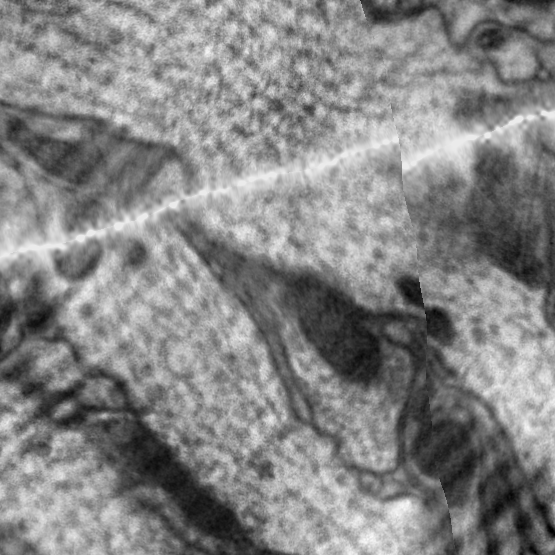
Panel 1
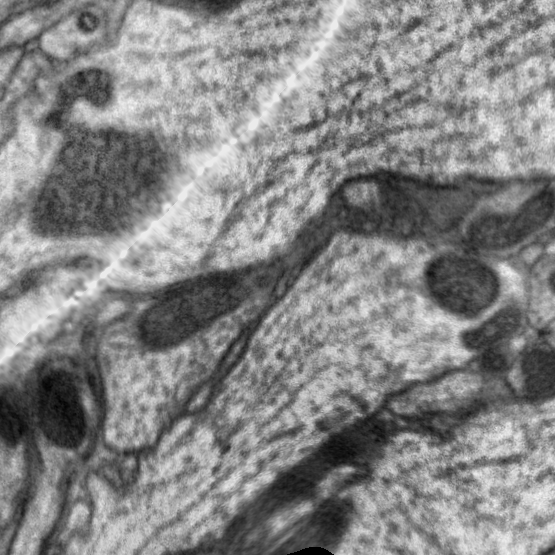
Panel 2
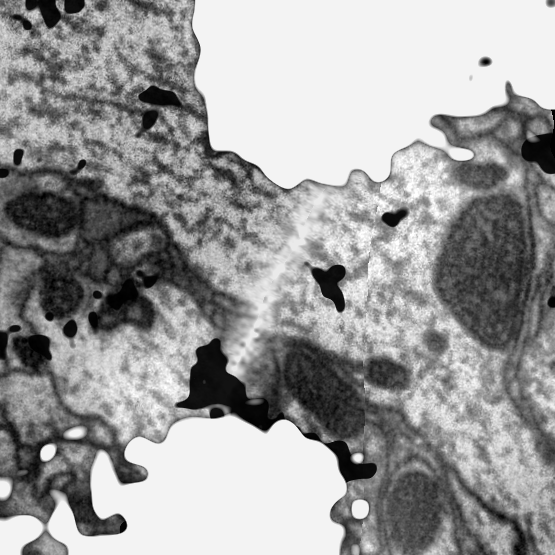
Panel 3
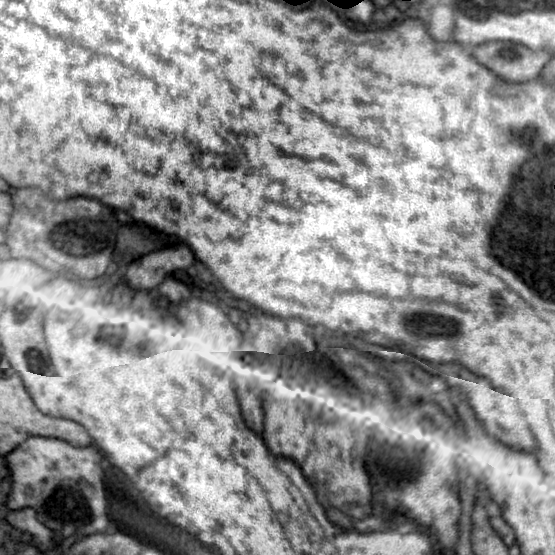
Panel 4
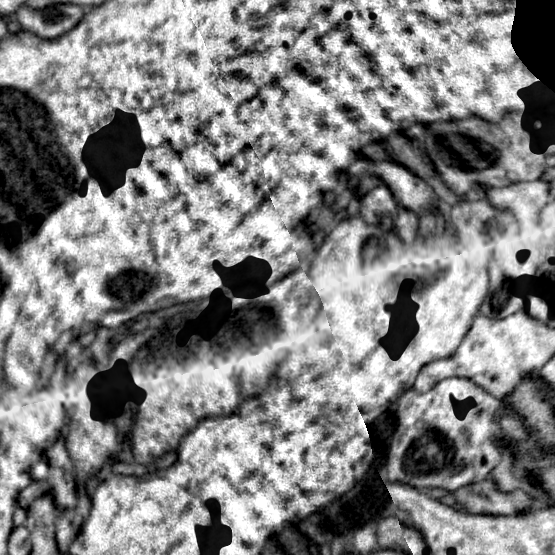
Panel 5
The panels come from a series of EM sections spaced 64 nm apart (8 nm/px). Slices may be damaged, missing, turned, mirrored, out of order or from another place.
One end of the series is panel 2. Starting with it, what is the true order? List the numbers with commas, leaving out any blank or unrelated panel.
2, 1, 3, 4, 5

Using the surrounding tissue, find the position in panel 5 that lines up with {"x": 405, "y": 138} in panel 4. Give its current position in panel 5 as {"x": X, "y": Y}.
{"x": 144, "y": 90}

